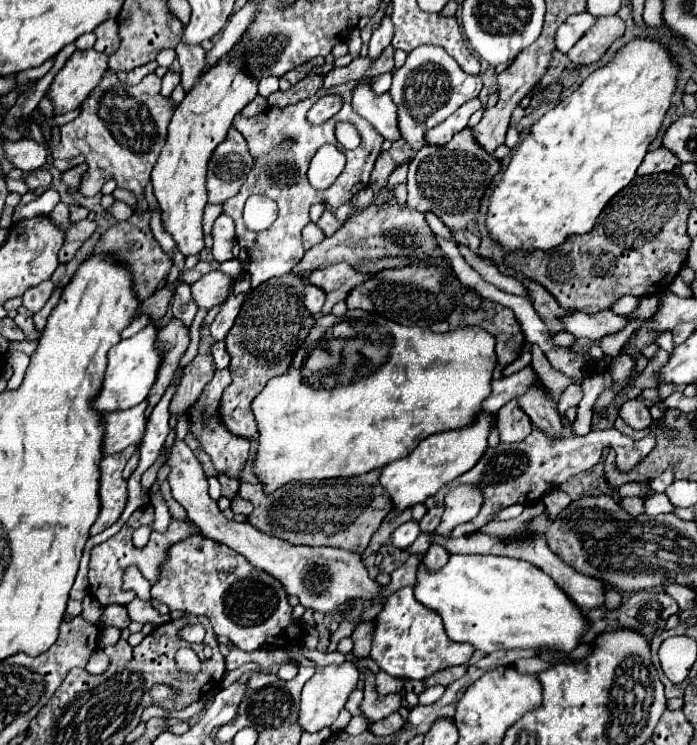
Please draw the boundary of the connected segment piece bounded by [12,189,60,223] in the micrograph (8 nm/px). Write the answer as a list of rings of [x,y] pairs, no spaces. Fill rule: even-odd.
[[[46,189],[36,201],[26,203],[26,205],[18,205],[18,207],[14,209],[14,217],[12,217],[12,221],[18,223],[18,221],[26,221],[26,219],[40,217],[40,215],[48,215],[48,213],[58,205],[58,201],[60,201],[58,191],[54,191],[54,189]]]

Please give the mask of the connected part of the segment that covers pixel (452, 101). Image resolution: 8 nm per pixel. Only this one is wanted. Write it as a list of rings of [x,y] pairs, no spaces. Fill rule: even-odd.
[[[420,45],[408,55],[404,67],[394,71],[390,89],[390,95],[398,105],[398,123],[402,139],[410,143],[414,151],[418,151],[424,145],[426,131],[442,123],[466,101],[478,97],[480,89],[482,89],[480,77],[464,73],[444,49],[434,45]]]

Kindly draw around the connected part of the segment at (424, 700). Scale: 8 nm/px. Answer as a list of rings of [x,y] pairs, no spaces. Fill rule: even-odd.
[[[436,685],[433,687],[427,688],[424,692],[422,692],[419,695],[419,704],[422,705],[429,705],[432,703],[435,703],[437,700],[440,699],[440,697],[445,692],[446,687],[442,685]]]

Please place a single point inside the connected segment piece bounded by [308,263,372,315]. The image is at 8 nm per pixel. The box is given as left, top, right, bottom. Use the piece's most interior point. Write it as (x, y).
(337, 280)

